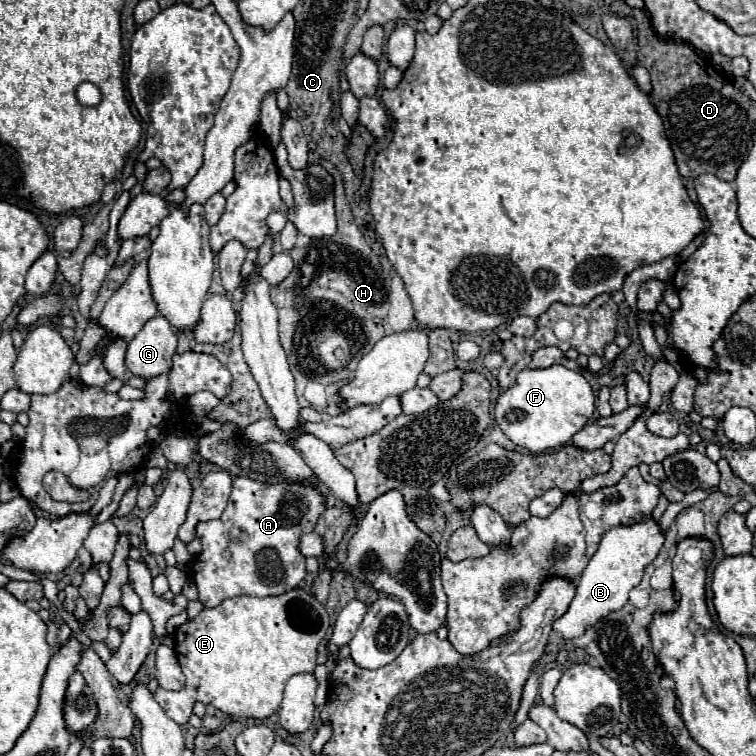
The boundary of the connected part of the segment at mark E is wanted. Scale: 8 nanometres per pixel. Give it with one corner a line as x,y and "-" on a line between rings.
292,589
278,597
250,597
240,595
222,601
214,609
202,609
202,613
180,625
174,633
174,651
178,655
178,663
186,675
186,685
180,691
156,691
156,701
166,711
170,719
180,725
186,725
192,707
196,701
204,705
214,705
222,713
242,717
242,719
266,719
276,713
282,703
282,691
286,681
298,673
314,673
316,667
316,651
320,641
326,637
330,627
328,611
322,603
316,601
314,595

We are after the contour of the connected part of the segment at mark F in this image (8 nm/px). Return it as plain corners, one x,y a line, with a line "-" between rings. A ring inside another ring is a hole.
554,365
520,371
516,383
498,397
494,417
510,441
532,453
542,453
566,445
588,423
594,409
596,397
584,375
564,365

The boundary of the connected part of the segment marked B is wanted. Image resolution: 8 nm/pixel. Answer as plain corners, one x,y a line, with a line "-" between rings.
652,519
646,523
610,529
602,537
594,557
582,571
576,583
576,595
568,611
552,623
552,631
556,631
562,639
576,639
586,631
586,627
598,623
598,619
610,615
612,611
622,609
628,603
630,589
634,589
640,583
644,567
656,559
662,543
664,543
664,533
660,531
658,523
654,523

